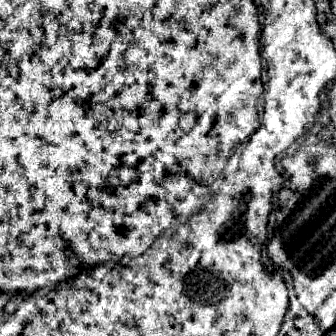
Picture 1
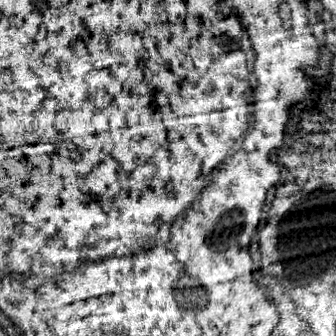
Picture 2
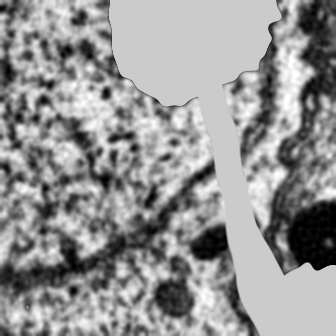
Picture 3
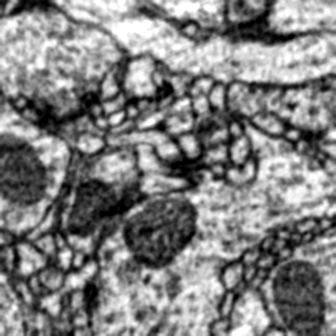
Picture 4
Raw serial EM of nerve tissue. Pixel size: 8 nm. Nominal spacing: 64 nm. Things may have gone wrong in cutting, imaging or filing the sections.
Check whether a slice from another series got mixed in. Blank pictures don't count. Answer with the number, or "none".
4

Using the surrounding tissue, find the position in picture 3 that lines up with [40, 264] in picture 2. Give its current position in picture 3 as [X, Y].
[19, 273]

